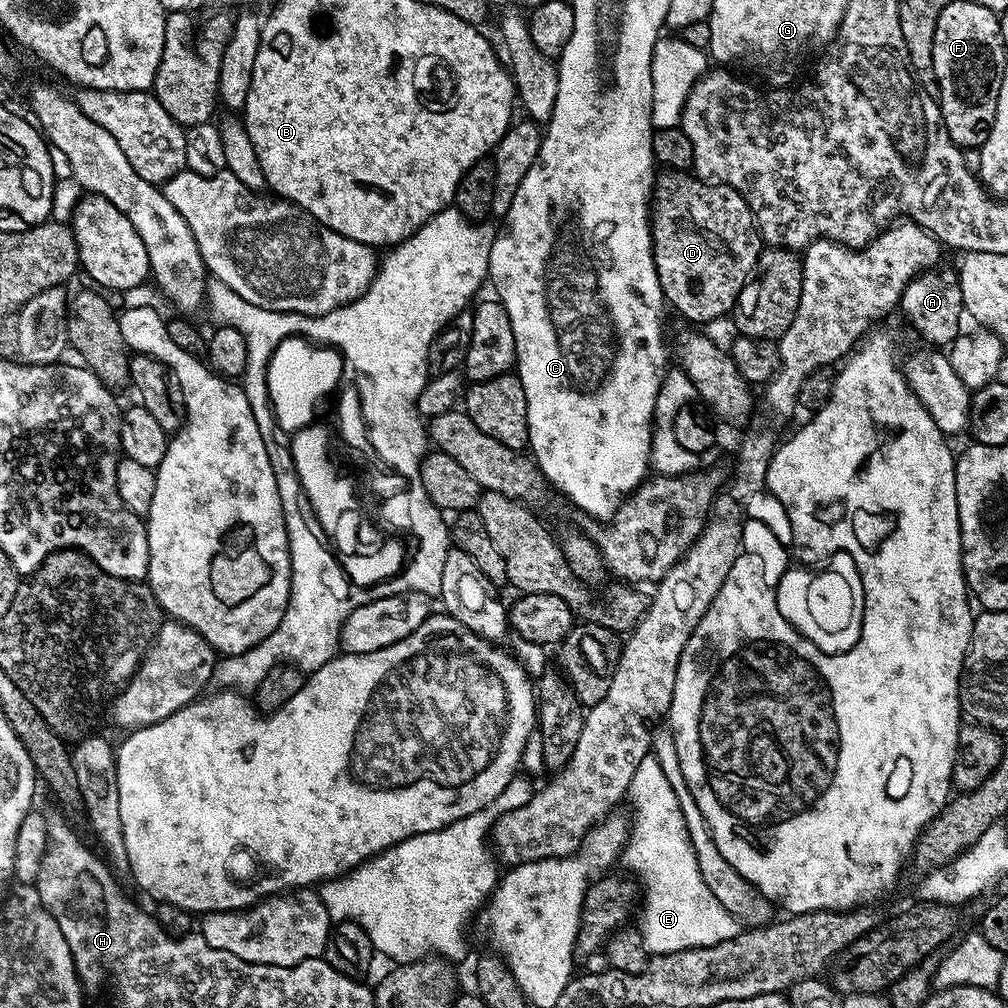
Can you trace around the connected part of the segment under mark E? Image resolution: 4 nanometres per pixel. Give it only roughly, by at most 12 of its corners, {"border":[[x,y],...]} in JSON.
{"border":[[641,770],[622,864],[652,956],[742,925],[702,882],[670,782]]}

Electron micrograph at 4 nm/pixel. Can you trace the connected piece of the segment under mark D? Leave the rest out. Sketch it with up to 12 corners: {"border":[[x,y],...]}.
{"border":[[661,171],[650,206],[665,301],[733,311],[762,237],[727,184]]}

